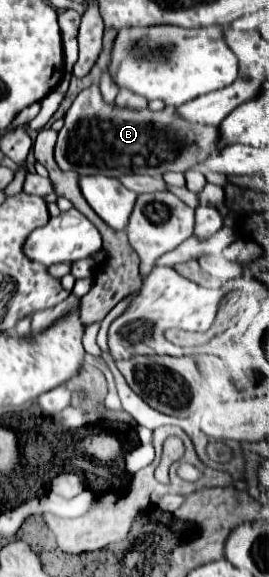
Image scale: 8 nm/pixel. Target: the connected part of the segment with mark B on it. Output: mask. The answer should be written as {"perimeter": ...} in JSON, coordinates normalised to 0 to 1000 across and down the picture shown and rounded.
{"perimeter":[[[338,147],[286,165],[242,196],[242,217],[204,251],[204,279],[234,296],[271,293],[294,303],[375,300],[442,307],[517,300],[599,307],[621,296],[688,300],[814,265],[829,255],[799,255],[799,241],[814,241],[807,217],[680,213],[643,185],[613,185],[606,192],[435,185],[428,179],[390,179],[368,151]]]}

